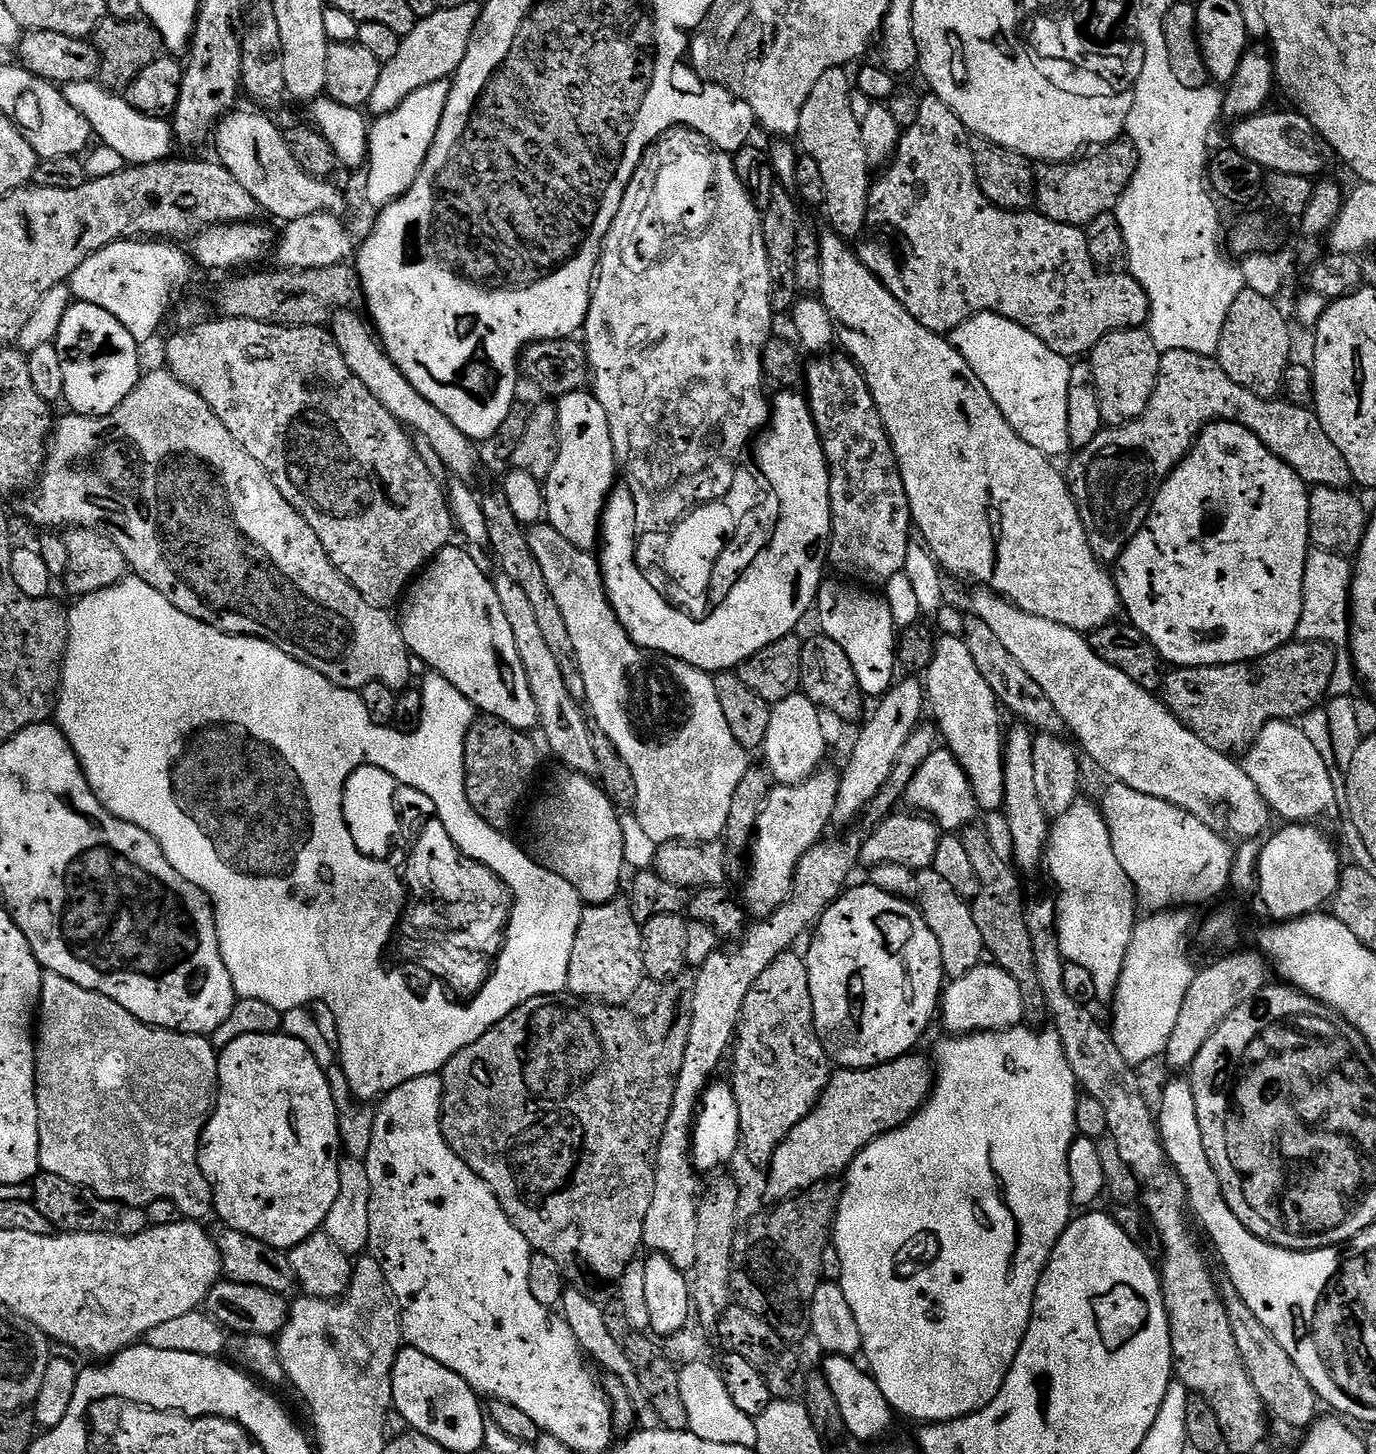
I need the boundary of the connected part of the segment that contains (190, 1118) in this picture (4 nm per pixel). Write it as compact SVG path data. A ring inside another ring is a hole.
M44 972L43 977L38 1009L38 1027L34 1032L36 1097L38 1098L38 1154L40 1155L41 1173L49 1172L96 1196L107 1200L117 1200L123 1204L146 1206L155 1200L169 1200L178 1206L181 1217L192 1222L207 1221L207 1216L213 1215L214 1205L208 1179L202 1174L200 1165L200 1135L204 1133L204 1128L212 1117L212 1111L216 1108L216 1099L220 1093L220 1079L218 1078L220 1057L217 1049L212 1047L211 1039L207 1035L195 1032L175 1032L169 1028L155 1028L134 1018L134 1014L130 1014L130 1010L122 1010L122 1006L118 1006L118 1002L114 1002L94 990L74 986L74 982L53 972Z

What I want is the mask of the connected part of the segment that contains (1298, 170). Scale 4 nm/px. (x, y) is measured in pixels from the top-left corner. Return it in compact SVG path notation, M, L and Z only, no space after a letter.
M1261 110L1254 116L1237 119L1233 123L1236 125L1232 128L1231 147L1235 148L1238 154L1250 158L1250 162L1258 162L1258 166L1268 172L1319 177L1319 172L1324 168L1326 145L1324 139L1314 130L1314 126L1295 110L1268 111Z

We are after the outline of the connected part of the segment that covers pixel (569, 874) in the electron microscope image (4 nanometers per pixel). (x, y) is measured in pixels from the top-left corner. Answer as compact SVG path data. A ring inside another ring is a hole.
M571 770L559 771L553 774L548 793L536 804L536 813L532 816L536 841L533 842L531 851L542 867L566 878L566 882L574 886L574 890L585 905L609 904L621 895L620 879L623 878L624 872L626 873L623 858L624 839L618 809L613 797L605 794L603 787L593 777Z

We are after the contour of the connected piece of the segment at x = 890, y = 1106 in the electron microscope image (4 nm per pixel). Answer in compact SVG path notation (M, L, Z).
M916 1055L899 1056L897 1060L873 1068L840 1068L833 1071L828 1077L824 1093L820 1095L820 1101L810 1110L810 1114L806 1114L806 1118L802 1118L802 1122L798 1122L798 1126L794 1126L794 1130L790 1130L790 1134L780 1143L774 1154L767 1169L769 1201L789 1200L808 1188L832 1182L828 1180L835 1176L843 1177L852 1167L856 1155L870 1141L886 1136L888 1132L908 1123L928 1103L934 1087L933 1061L929 1057L927 1060L924 1056Z

